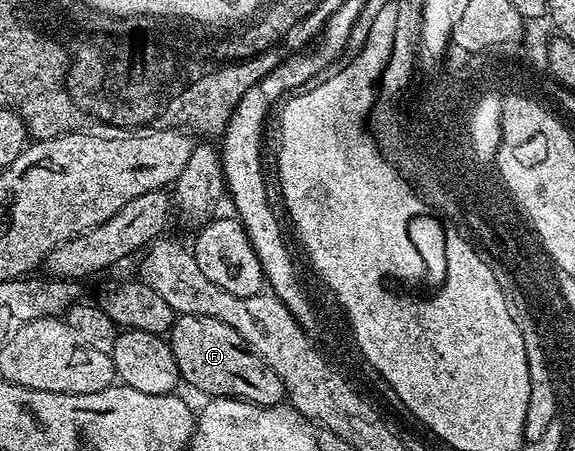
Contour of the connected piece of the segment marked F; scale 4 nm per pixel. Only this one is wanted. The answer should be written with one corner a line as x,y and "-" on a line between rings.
177,315
173,320
173,330
167,336
167,342
177,362
177,373
205,397
232,397
244,399
247,403
258,403
261,407
276,407
286,398
285,387
277,374
259,358
256,353
243,345
231,325
223,325
223,321
215,321
211,317
195,317
194,315

